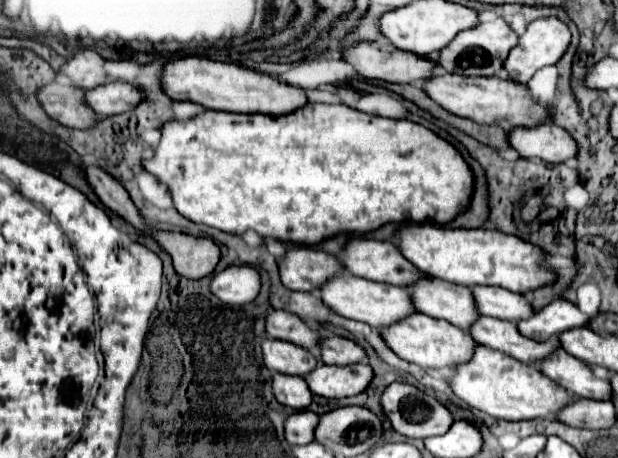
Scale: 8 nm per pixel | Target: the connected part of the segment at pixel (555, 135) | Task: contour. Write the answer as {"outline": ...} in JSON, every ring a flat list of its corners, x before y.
{"outline":[[554,124,520,126,508,132,508,144,520,158,540,158,548,164,560,164,576,156,576,142,572,136]]}

